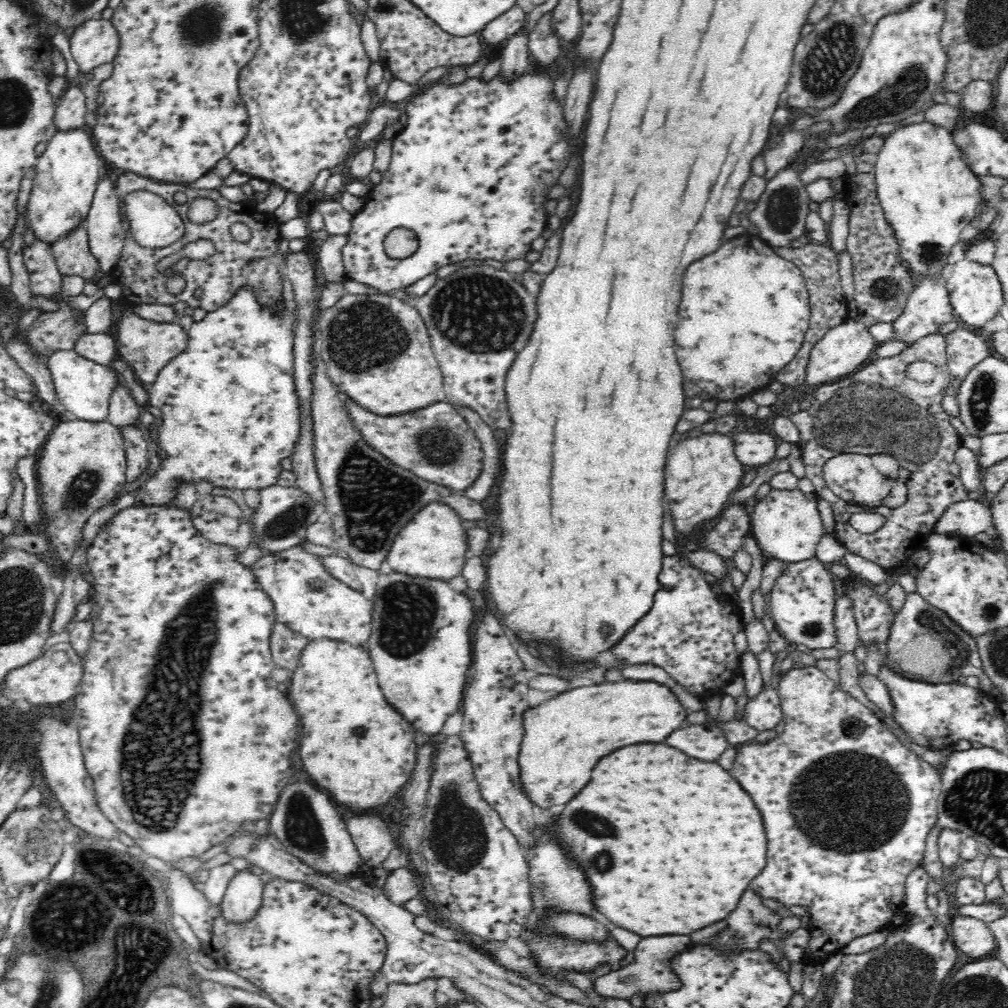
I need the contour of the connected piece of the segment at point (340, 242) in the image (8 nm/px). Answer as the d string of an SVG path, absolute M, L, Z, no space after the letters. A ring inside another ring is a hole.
M329 235L321 243L318 262L325 280L338 280L345 276L345 266L342 258L342 248L347 243L347 235Z

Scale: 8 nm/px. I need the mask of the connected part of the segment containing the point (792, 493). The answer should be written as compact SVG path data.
M776 490L758 501L749 516L751 532L766 558L777 559L787 563L808 560L816 554L816 548L826 534L825 526L819 516L817 500L812 496L796 490Z

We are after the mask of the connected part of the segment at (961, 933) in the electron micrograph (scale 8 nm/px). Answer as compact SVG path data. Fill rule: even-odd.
M954 914L952 921L953 943L967 960L986 959L995 955L997 944L988 923Z

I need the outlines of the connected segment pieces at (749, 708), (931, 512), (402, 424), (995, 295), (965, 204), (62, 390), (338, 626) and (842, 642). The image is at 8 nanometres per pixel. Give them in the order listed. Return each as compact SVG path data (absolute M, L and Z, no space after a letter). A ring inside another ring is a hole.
M763 684L760 692L748 698L740 720L747 722L758 732L766 730L778 730L782 725L781 704L776 688L769 684Z
M806 409L805 411L798 411L790 416L790 420L794 422L794 426L800 432L800 440L798 440L795 447L798 448L801 454L806 471L805 477L814 483L814 495L832 504L831 509L834 514L834 527L836 527L834 534L836 539L846 547L848 552L852 552L863 558L868 558L884 568L884 570L897 570L902 568L908 558L916 554L916 552L925 549L926 539L934 532L935 525L944 515L946 508L954 502L964 501L969 498L969 492L966 492L962 481L959 478L955 478L949 469L950 464L955 462L956 451L961 447L961 435L950 424L950 416L944 411L942 412L942 416L940 416L940 436L942 436L942 442L936 448L936 454L930 458L930 462L926 462L926 464L916 466L914 470L910 470L910 464L906 464L906 460L897 460L900 468L910 474L908 480L906 480L906 486L908 488L906 489L906 500L904 504L896 508L890 508L888 506L868 508L867 510L871 512L881 512L884 514L886 519L885 525L880 530L872 532L872 534L863 534L855 530L849 524L850 516L855 512L866 511L866 508L850 505L848 502L845 502L822 481L823 468L826 461L836 456L837 453L832 452L832 450L824 450L818 444L812 444L816 440L814 440L812 430L810 430L812 428L812 422L814 422L814 418L810 414L816 414L816 412L808 412L808 409Z
M346 399L346 407L370 445L382 452L386 458L390 458L394 464L412 470L418 478L454 492L464 493L481 475L484 460L481 440L448 400L434 402L410 414L388 418L356 407L350 399Z
M968 259L958 260L952 266L952 270L945 278L944 283L951 306L956 311L957 320L967 328L970 325L977 328L984 327L995 318L996 314L999 314L999 310L1004 304L1002 283L992 265L980 264Z
M926 120L904 127L897 127L891 134L885 136L885 143L877 154L876 163L873 167L877 197L882 207L884 218L893 232L895 244L897 244L898 247L899 260L901 260L901 263L907 268L910 276L915 280L914 285L918 282L922 282L922 280L938 278L938 276L942 275L944 266L948 264L948 254L950 254L952 248L960 242L962 227L973 217L979 201L978 186L980 186L980 183L978 183L976 175L970 171L969 166L965 163L963 153L959 146L952 140L951 131Z
M74 349L55 352L45 362L52 373L58 399L66 412L74 414L80 420L106 420L110 398L122 383L120 374L112 366L98 364L80 356Z
M297 545L280 552L266 552L266 556L252 562L247 569L270 600L276 621L309 640L328 639L352 646L363 645L373 628L373 600L326 572L319 560L318 556Z
M838 597L832 615L834 648L842 655L853 654L858 648L858 633L850 601Z

